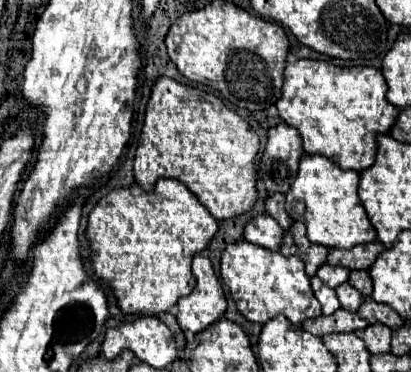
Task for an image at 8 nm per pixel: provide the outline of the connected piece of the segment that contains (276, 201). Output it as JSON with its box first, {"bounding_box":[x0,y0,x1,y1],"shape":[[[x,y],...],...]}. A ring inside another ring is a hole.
{"bounding_box":[266,193,294,231],"shape":[[[280,193],[270,195],[270,197],[266,199],[266,211],[268,211],[268,215],[272,215],[272,217],[280,223],[280,227],[282,227],[284,231],[288,231],[294,221],[292,221],[290,215],[286,213],[284,201],[286,201],[286,195],[280,195]]]}

